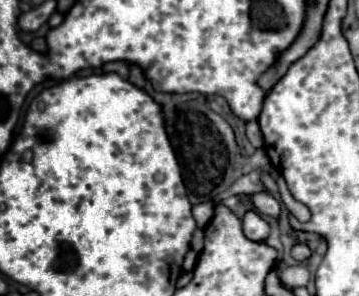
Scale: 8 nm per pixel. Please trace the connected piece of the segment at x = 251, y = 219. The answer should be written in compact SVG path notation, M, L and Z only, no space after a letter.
M248 210L244 214L244 232L254 242L264 242L270 234L270 226L266 220L262 220L254 210Z

